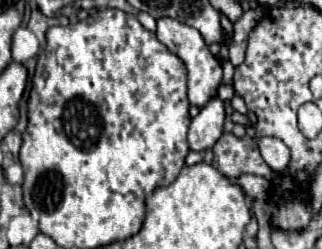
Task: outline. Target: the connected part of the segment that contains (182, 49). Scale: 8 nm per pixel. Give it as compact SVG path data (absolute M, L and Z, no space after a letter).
M161 17L157 19L157 39L167 45L167 49L171 53L175 53L187 67L187 93L189 93L189 103L195 105L195 107L205 107L215 95L217 95L217 89L219 89L219 83L221 83L221 63L217 57L211 55L211 51L207 49L203 37L199 31L195 31L193 27L189 25L183 25L179 23L177 19L171 19L171 17Z

